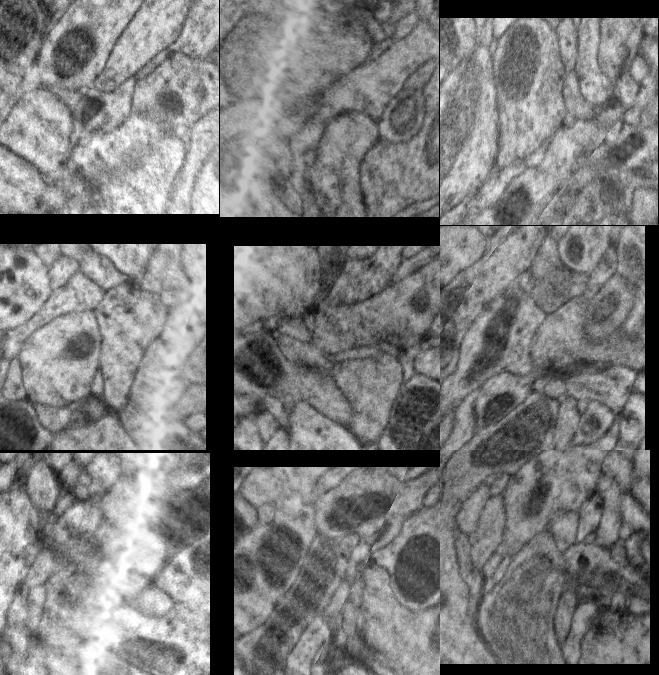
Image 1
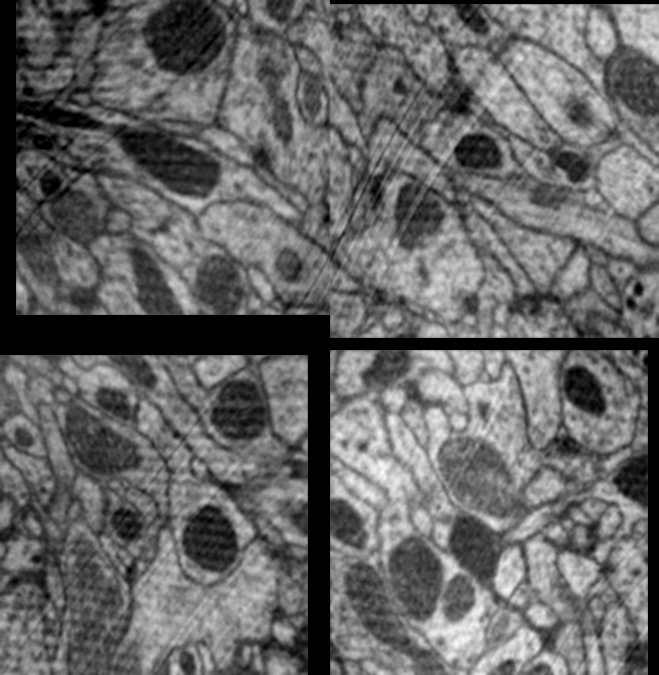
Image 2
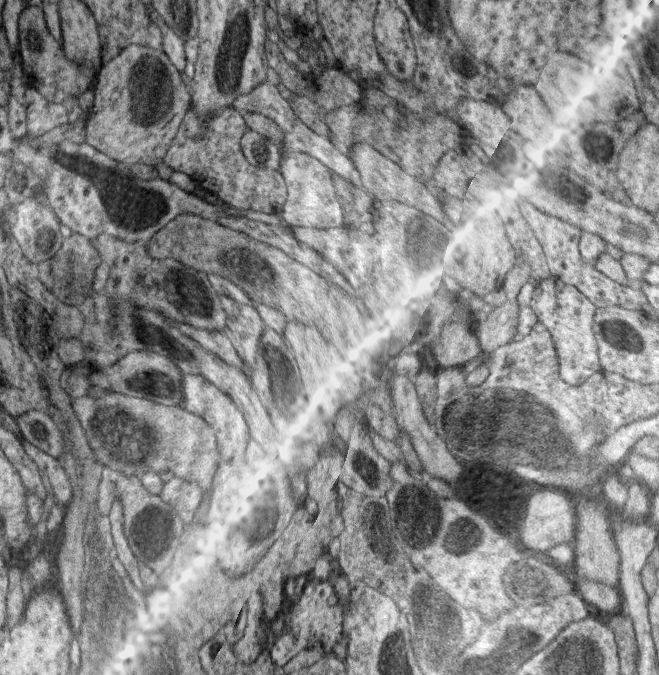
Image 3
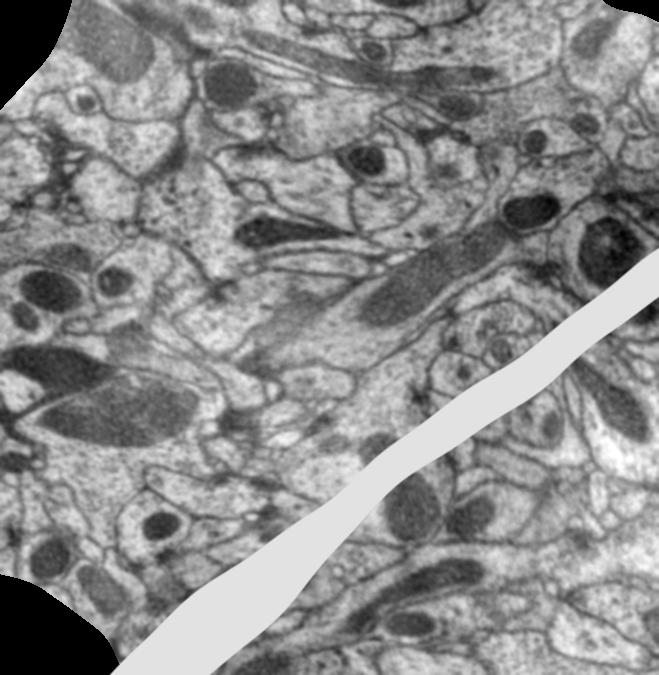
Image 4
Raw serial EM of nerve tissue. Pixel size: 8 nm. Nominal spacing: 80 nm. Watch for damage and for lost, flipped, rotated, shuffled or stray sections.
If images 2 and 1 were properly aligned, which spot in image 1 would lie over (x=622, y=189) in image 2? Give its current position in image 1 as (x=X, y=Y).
(x=42, y=141)

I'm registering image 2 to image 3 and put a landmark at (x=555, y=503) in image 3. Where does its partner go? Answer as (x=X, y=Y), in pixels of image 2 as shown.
(x=516, y=556)

